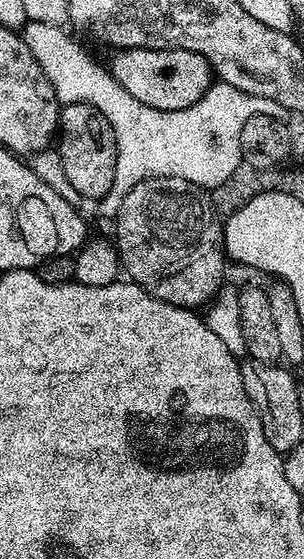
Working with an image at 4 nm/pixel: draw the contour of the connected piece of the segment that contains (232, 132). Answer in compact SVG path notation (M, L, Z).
M27 20L24 27L21 29L20 35L22 41L28 46L28 50L32 50L32 58L36 58L36 62L40 62L40 70L44 70L44 78L48 78L48 82L52 82L52 90L56 90L56 98L59 105L65 106L68 104L87 104L88 106L96 106L96 110L100 110L100 114L104 114L104 118L108 118L108 122L112 122L112 134L116 134L116 175L112 178L112 190L108 190L108 194L103 196L100 201L100 212L104 217L117 217L120 206L124 202L124 194L128 194L128 190L132 190L132 186L136 186L140 182L144 182L153 176L167 176L168 178L184 178L184 182L192 182L198 188L203 190L211 190L220 185L226 178L231 177L232 172L236 169L238 164L243 163L242 151L240 150L240 130L244 130L244 122L248 122L248 118L256 118L257 116L277 116L279 118L287 115L286 108L280 106L276 102L272 102L268 98L256 98L252 94L248 94L244 90L236 90L232 86L223 84L221 82L211 83L210 89L200 98L200 102L196 102L192 106L188 106L184 110L176 110L175 112L157 112L154 108L149 108L140 103L136 98L132 98L128 94L128 90L124 90L124 86L120 86L120 82L116 82L111 73L102 65L96 64L73 40L72 37L66 33L67 29L61 24L53 24L52 22L36 22L35 20Z

